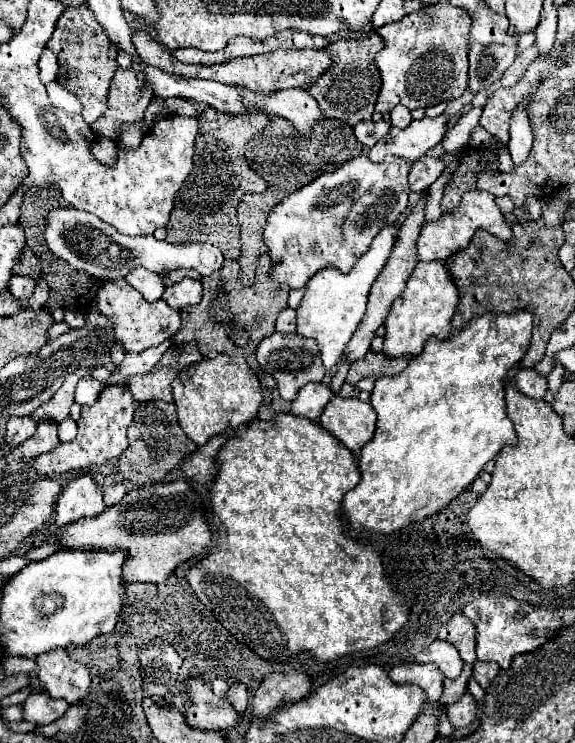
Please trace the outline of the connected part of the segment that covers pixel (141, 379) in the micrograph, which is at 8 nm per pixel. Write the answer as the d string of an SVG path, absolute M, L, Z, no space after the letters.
M193 342L189 344L173 344L157 362L157 368L153 368L153 374L147 376L133 376L127 380L127 388L133 394L135 400L147 402L147 400L165 400L173 402L171 396L171 382L175 380L177 372L183 368L199 362L203 356L197 350Z

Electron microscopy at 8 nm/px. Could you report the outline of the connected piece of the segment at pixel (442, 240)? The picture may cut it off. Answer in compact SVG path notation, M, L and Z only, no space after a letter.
M471 190L465 192L461 198L461 204L455 212L451 214L443 214L439 220L429 222L425 228L421 228L419 240L417 240L417 258L423 262L429 260L451 260L461 248L465 248L471 240L471 236L475 234L477 228L485 228L489 226L489 222L493 222L493 236L501 238L503 242L509 242L513 238L513 230L511 224L505 220L505 216L501 214L501 210L495 204L495 198L489 192L483 190Z

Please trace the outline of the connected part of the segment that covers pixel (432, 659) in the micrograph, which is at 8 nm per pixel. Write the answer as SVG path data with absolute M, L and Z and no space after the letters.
M435 640L429 644L421 654L415 658L417 664L435 664L445 678L457 678L463 670L463 660L459 658L459 652L453 644Z

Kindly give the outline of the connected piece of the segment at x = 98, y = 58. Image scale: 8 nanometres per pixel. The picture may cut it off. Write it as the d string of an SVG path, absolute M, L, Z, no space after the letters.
M87 4L69 6L63 10L63 14L57 20L55 32L49 38L47 48L51 48L59 58L57 82L63 84L63 88L67 88L79 98L79 102L83 104L85 122L87 124L97 122L109 108L107 98L109 98L111 78L117 70L117 62L115 62L117 52L111 50L107 34L97 24L95 14L89 10Z

